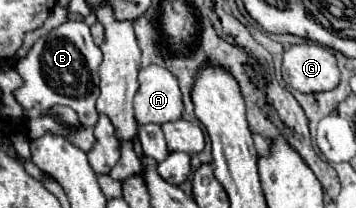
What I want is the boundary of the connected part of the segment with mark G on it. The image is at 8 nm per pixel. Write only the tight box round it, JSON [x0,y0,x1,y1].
[282,43,340,93]

